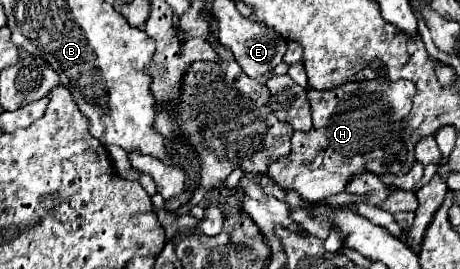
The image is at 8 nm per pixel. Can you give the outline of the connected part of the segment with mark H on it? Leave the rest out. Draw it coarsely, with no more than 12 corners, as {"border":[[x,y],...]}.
{"border":[[412,81],[308,89],[314,129],[268,161],[316,203],[382,159],[412,109]]}

